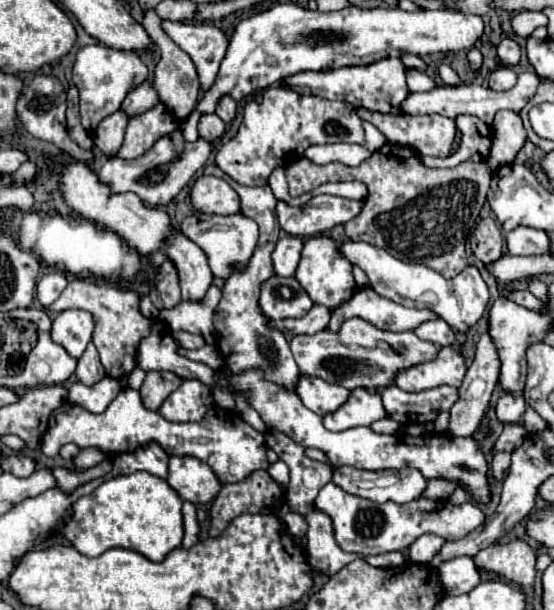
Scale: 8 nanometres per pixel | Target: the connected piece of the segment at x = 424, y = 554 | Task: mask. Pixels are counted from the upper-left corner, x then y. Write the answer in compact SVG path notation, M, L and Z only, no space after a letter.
M424 534L418 540L414 540L414 544L408 550L408 556L412 562L430 562L432 556L442 548L446 540L442 536L436 534Z

